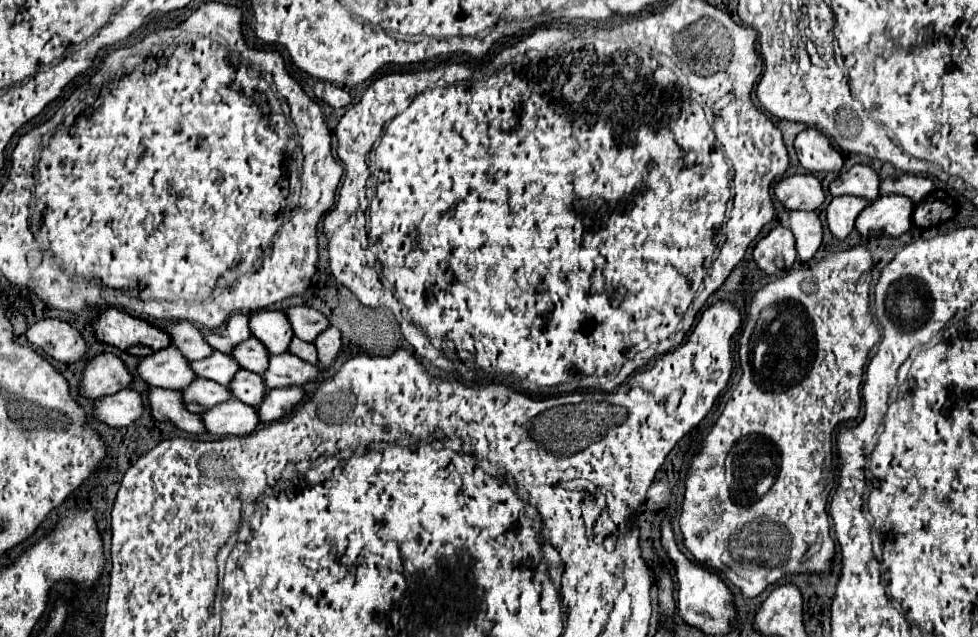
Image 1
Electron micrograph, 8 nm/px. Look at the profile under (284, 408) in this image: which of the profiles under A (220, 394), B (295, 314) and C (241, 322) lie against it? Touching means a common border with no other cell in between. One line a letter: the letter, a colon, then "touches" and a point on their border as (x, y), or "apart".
A: apart
B: apart
C: apart

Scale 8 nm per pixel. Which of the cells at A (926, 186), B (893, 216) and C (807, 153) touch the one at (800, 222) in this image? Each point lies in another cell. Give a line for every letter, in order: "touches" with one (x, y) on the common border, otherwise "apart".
A: apart
B: apart
C: apart

